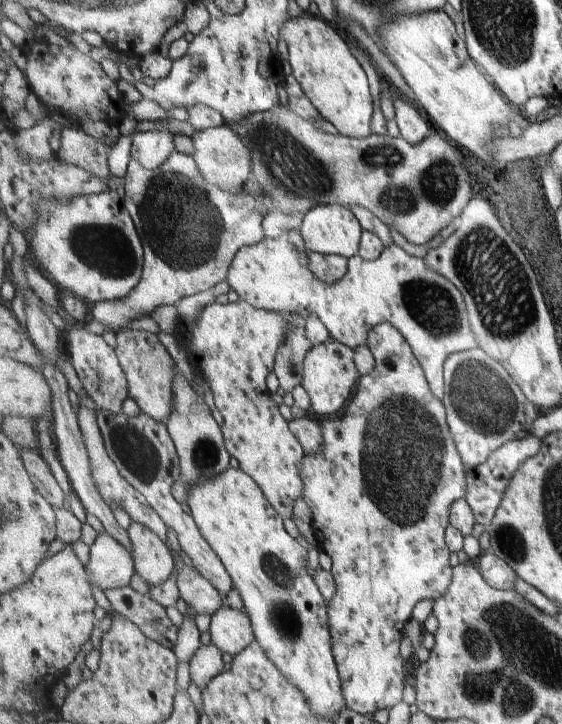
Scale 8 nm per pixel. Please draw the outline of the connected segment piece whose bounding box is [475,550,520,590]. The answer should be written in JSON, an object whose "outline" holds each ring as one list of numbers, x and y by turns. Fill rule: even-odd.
{"outline":[[489,551,475,561,485,580,496,589,511,590,516,588,516,582,520,579,517,571,500,556]]}

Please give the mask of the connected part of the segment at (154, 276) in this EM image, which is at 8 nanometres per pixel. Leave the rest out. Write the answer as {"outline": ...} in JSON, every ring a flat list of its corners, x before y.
{"outline":[[176,149,159,168,148,169,135,165,125,181,123,201,133,217,137,232,140,232,141,240,144,241,142,279,126,298,113,303,101,301,94,304,93,317,114,330,131,322,133,318,150,316,159,305,177,305,181,298,191,296,195,292,209,290,217,286,221,280,225,280,237,252,243,247,255,245,267,238,263,230,263,220,277,206,274,198,265,193,263,188,260,189,262,194,258,197,227,192,216,184,210,183,202,175,198,162,192,156,187,156]]}

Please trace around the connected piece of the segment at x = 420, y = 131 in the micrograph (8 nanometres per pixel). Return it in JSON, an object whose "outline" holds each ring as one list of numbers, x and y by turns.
{"outline":[[400,96,394,100,396,115,394,120,399,128,399,134,411,144,419,144,433,131,431,123,417,110,413,102]]}

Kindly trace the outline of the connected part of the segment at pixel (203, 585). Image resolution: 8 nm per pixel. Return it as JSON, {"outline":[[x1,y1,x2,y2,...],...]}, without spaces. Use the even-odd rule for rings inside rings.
{"outline":[[175,556,175,558,177,558,180,566,177,580,181,598,183,598,188,605,191,605,198,614,209,614,210,616,213,616,224,606,220,591,218,591,217,587,197,569,193,570,193,568,185,566,185,564,180,560,180,557,178,558]]}

